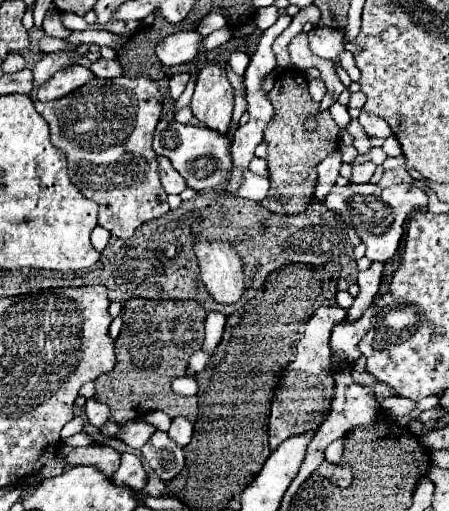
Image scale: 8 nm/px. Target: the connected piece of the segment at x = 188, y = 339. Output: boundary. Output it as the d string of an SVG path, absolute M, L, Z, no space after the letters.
M129 299L121 309L123 329L115 341L117 363L107 375L99 375L95 383L95 399L109 407L109 419L131 421L141 419L149 411L165 411L169 417L187 417L197 421L197 397L179 397L171 389L171 381L185 375L189 357L203 345L203 323L207 311L195 301L153 301Z

